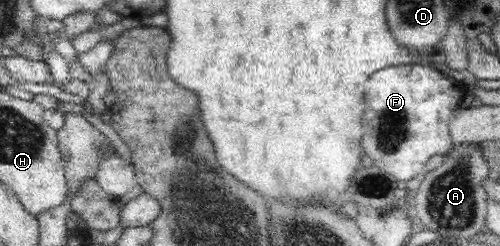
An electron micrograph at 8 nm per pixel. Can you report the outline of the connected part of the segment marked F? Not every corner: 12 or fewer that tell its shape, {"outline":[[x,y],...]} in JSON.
{"outline":[[405,63],[366,82],[362,148],[408,182],[453,148],[459,81]]}

